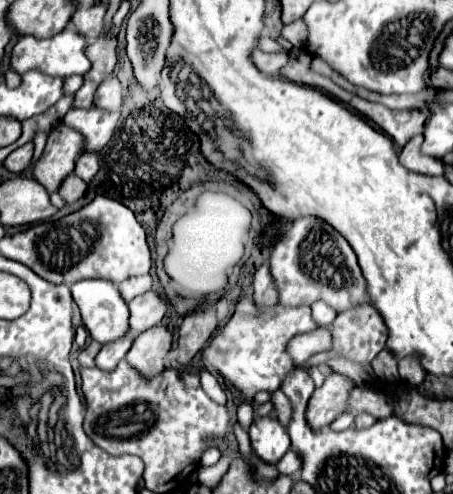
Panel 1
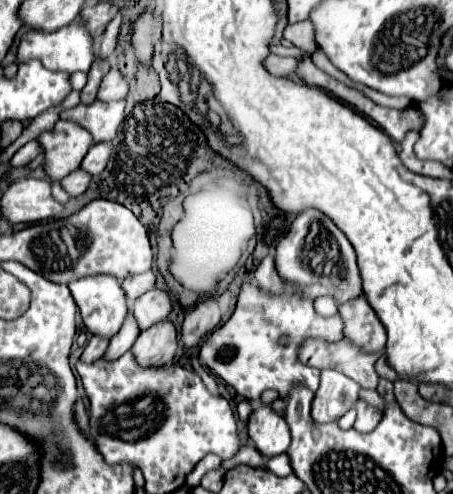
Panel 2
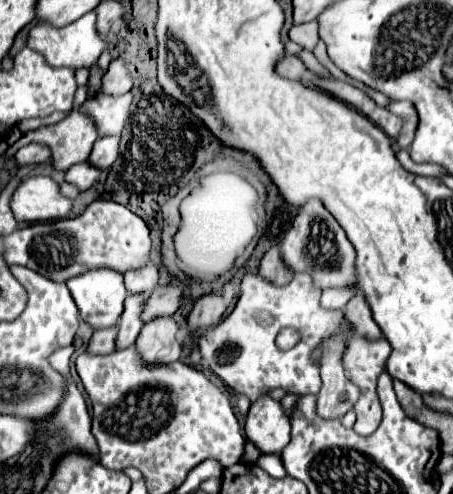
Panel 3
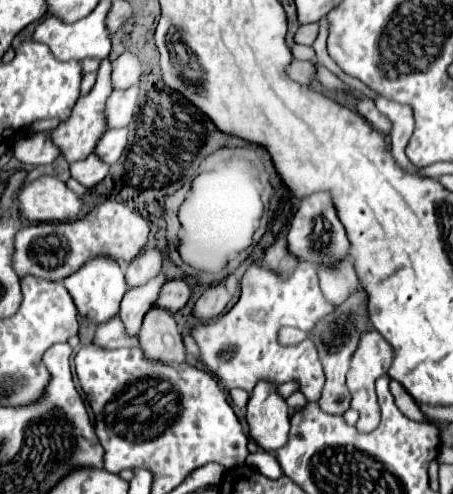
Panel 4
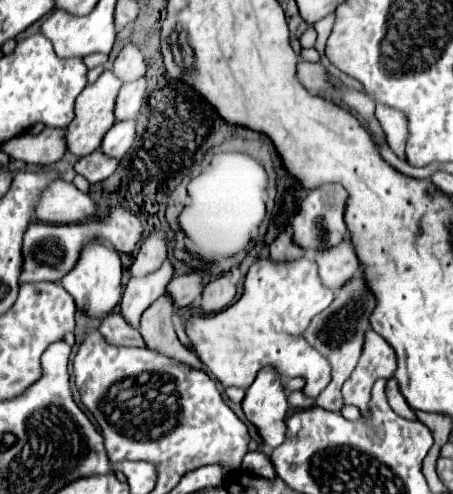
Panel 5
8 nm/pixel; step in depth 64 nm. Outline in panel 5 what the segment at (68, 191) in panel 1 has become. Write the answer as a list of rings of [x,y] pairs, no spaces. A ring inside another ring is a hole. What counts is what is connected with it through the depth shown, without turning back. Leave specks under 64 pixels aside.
[[[100,150],[80,158],[74,166],[76,174],[84,176],[90,184],[96,184],[96,182],[102,182],[106,180],[112,172],[116,172],[118,168],[118,160],[116,158],[108,158],[106,154],[102,154]]]

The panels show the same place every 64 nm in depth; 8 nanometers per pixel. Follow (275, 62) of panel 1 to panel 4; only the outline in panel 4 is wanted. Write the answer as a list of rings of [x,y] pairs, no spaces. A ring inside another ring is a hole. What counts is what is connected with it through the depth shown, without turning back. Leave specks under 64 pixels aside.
[[[292,60],[292,64],[286,68],[288,76],[292,80],[296,80],[298,84],[310,84],[310,74],[314,74],[314,64],[312,62],[304,62],[304,60]]]

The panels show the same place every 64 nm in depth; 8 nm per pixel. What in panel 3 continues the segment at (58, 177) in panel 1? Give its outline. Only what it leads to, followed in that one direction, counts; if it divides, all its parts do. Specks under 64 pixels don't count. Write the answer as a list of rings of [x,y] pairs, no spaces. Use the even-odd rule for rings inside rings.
[[[72,110],[64,120],[52,124],[52,126],[40,126],[38,130],[32,130],[32,132],[26,132],[17,140],[12,146],[10,146],[4,153],[4,159],[9,159],[26,144],[31,142],[40,142],[40,144],[46,144],[52,152],[52,168],[58,170],[58,172],[66,172],[72,164],[80,164],[80,162],[86,162],[88,156],[90,156],[90,150],[94,146],[98,138],[98,132],[94,128],[94,124],[90,122],[90,118],[84,118],[82,112],[78,110]]]

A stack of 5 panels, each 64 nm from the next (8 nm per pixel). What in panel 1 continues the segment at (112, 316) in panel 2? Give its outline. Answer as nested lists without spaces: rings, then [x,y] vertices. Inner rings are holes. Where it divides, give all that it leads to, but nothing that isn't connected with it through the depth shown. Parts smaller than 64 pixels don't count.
[[[80,280],[76,284],[70,286],[72,290],[72,298],[76,300],[80,312],[82,312],[82,322],[86,326],[86,330],[90,332],[92,340],[104,344],[110,344],[122,336],[128,334],[128,306],[122,300],[116,284],[108,282],[108,280]]]

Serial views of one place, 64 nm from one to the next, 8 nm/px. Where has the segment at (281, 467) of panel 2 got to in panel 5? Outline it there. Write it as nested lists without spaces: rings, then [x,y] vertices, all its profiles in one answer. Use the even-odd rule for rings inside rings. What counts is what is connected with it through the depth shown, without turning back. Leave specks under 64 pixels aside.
[[[248,452],[248,470],[256,476],[276,478],[276,470],[272,470],[272,460],[264,452]]]

